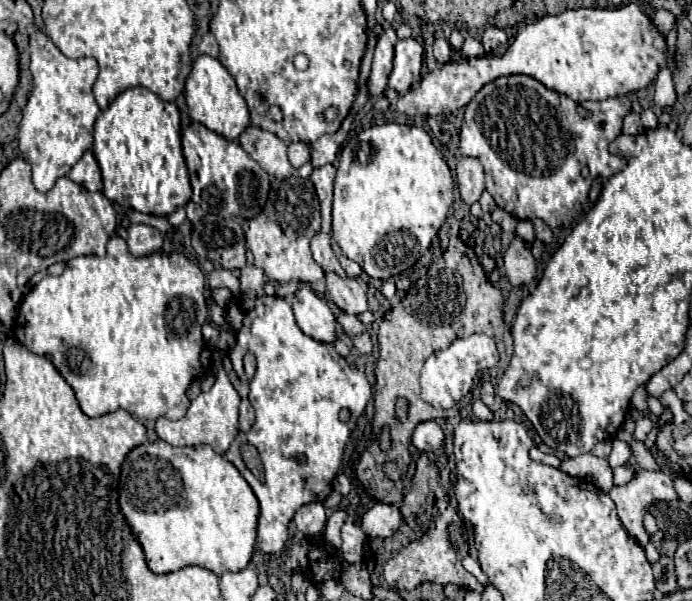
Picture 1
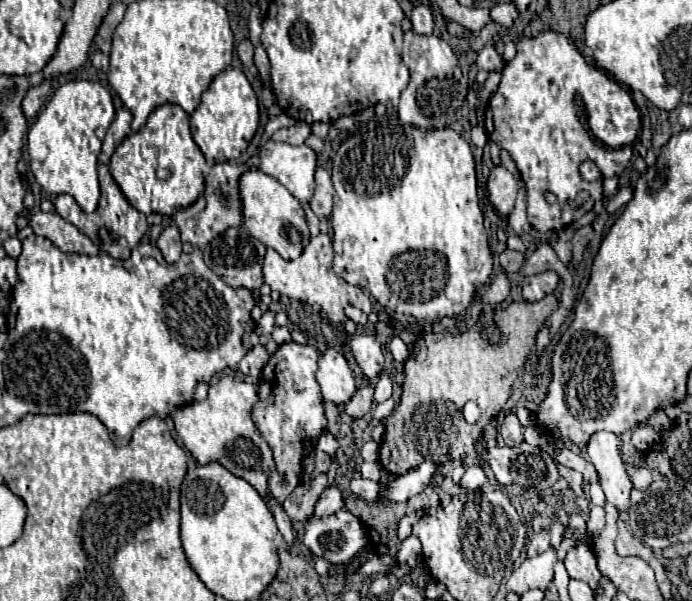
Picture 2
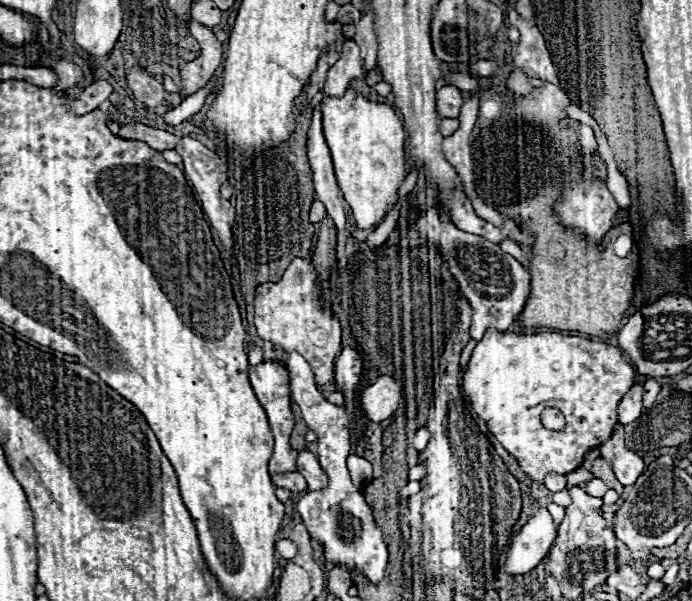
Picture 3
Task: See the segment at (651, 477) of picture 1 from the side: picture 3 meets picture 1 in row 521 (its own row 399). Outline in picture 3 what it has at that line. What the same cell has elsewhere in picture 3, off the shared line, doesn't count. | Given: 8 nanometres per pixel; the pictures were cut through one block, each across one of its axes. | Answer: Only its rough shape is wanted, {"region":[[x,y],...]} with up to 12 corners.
{"region":[[634,384],[618,404],[618,422],[640,416],[642,384]]}

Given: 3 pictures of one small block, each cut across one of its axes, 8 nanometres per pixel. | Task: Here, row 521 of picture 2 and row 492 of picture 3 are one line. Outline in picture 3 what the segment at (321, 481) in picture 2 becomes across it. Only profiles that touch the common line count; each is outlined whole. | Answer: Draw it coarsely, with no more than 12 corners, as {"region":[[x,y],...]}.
{"region":[[298,472],[274,474],[272,482],[294,494],[308,490]]}

